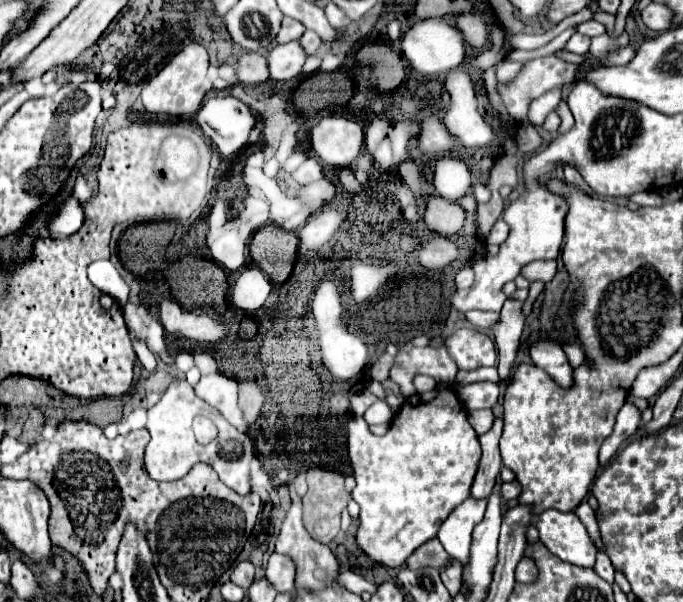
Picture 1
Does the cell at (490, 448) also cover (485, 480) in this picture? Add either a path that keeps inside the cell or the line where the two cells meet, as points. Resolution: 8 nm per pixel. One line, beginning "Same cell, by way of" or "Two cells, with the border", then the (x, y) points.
Same cell, by way of (494, 464)

